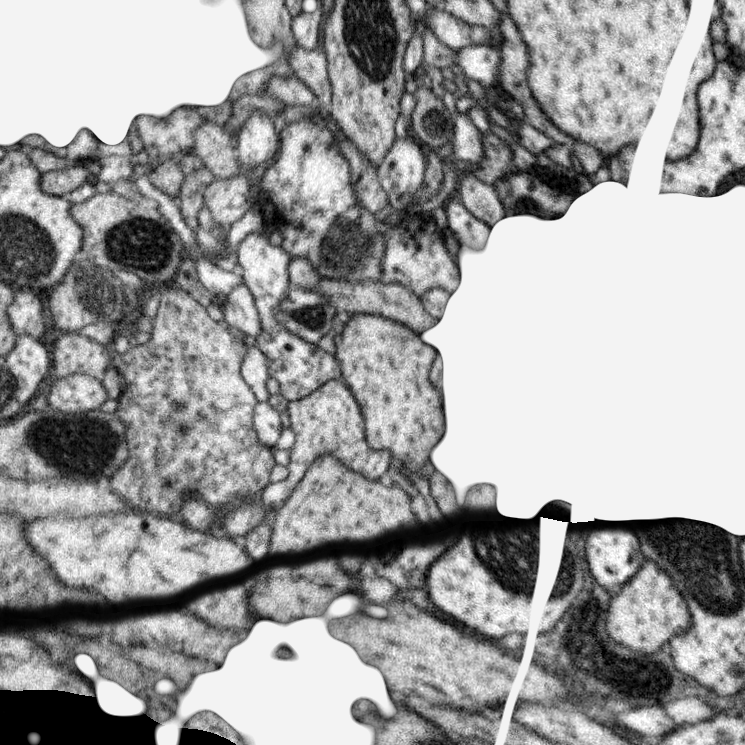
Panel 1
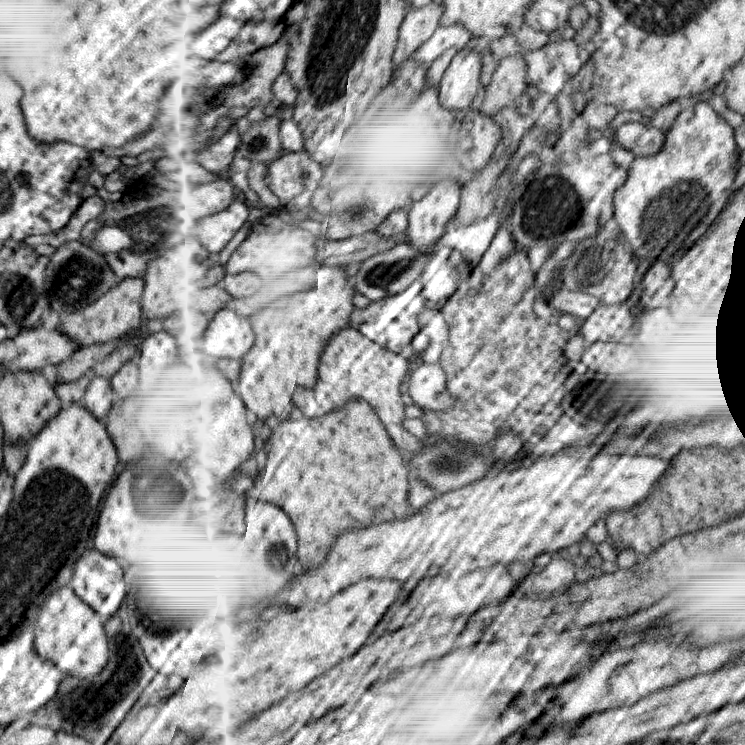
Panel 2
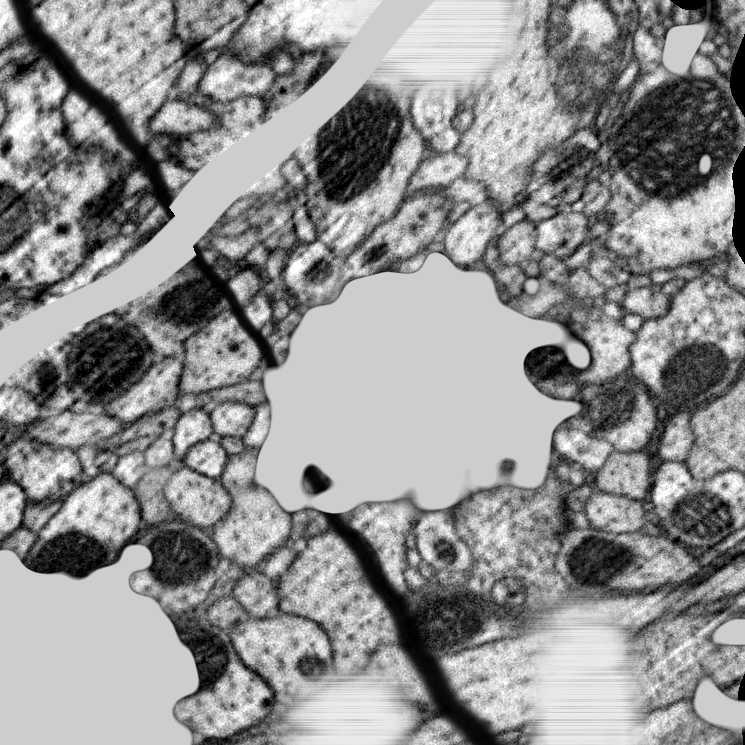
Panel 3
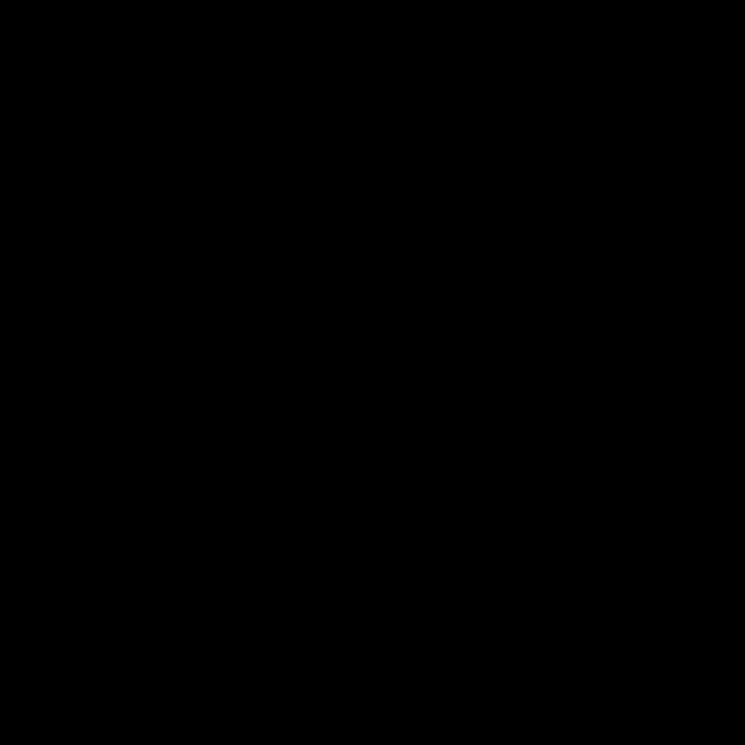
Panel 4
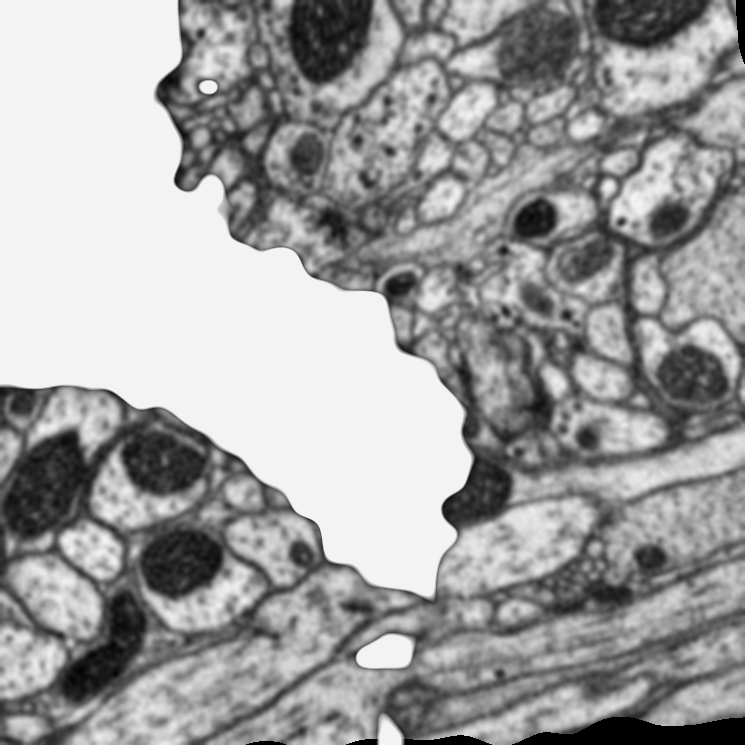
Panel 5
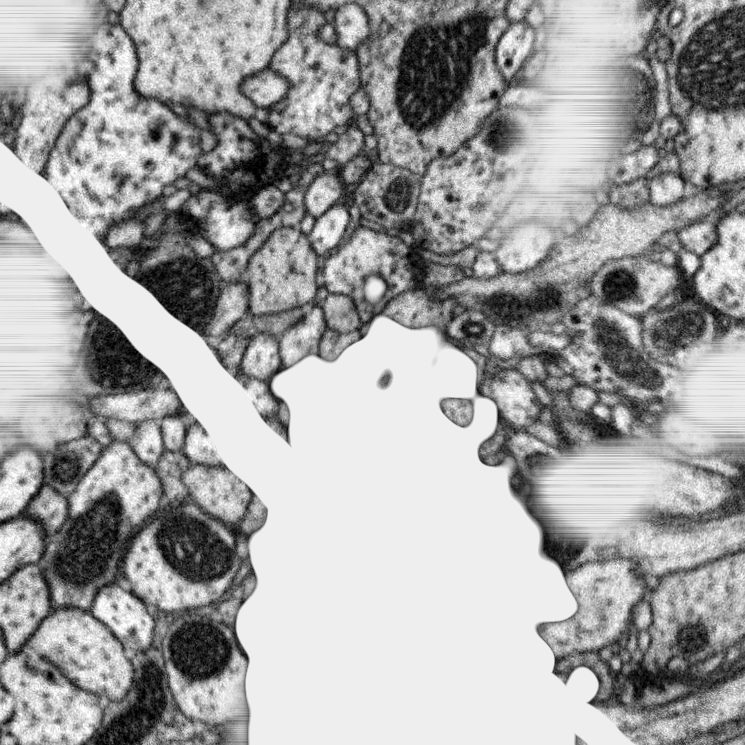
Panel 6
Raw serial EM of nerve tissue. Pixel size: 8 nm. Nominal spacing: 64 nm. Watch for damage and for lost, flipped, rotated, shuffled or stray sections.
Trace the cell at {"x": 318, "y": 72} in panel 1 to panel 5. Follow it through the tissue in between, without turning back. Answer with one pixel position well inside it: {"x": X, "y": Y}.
{"x": 423, "y": 43}

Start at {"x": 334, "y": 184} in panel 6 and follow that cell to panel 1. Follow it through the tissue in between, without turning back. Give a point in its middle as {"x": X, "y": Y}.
{"x": 481, "y": 200}

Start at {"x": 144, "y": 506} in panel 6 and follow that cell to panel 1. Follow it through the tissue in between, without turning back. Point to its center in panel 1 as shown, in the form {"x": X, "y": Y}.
{"x": 681, "y": 530}

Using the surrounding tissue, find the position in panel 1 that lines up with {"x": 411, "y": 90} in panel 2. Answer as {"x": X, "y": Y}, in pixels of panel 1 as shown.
{"x": 305, "y": 127}

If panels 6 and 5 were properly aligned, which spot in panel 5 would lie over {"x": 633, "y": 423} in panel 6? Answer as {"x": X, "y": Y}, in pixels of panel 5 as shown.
{"x": 542, "y": 365}

